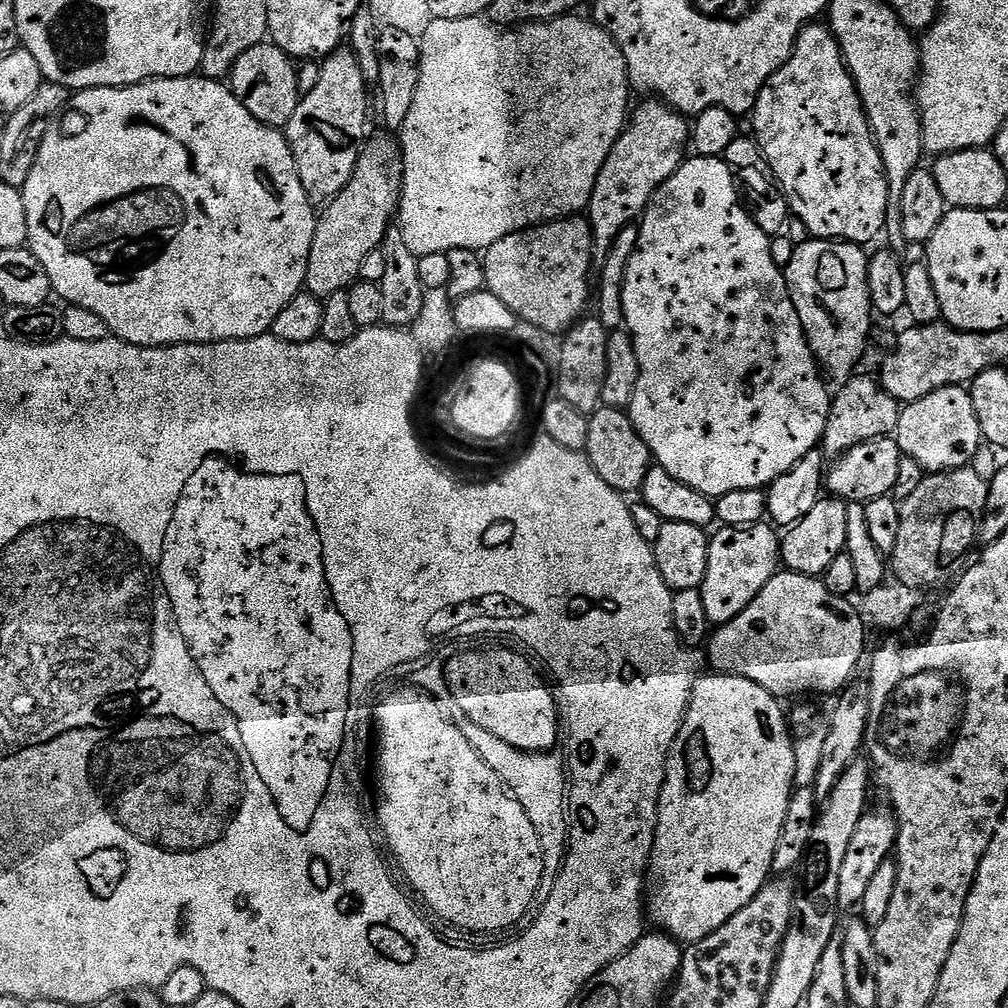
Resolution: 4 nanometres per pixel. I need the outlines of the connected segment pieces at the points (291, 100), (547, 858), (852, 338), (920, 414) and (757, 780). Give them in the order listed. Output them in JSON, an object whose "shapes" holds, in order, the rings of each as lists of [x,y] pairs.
{"shapes":[[[[265,42],[246,50],[238,62],[234,62],[230,87],[234,95],[269,128],[283,129],[290,122],[294,110],[300,105],[302,93],[298,90],[296,82],[297,65],[293,57],[278,47],[277,44]]],[[[513,751],[512,764],[504,765],[502,761],[493,759],[491,766],[504,781],[509,789],[517,790],[523,784],[529,784],[532,789],[528,792],[526,799],[526,818],[534,822],[534,830],[538,830],[538,838],[542,842],[542,854],[544,855],[544,869],[542,870],[542,882],[538,882],[538,890],[534,894],[534,905],[537,909],[544,908],[546,902],[550,902],[550,894],[554,894],[554,882],[558,882],[560,866],[564,862],[566,855],[566,845],[568,843],[568,817],[566,815],[566,776],[562,771],[562,760],[556,754],[529,754],[526,752]]],[[[819,238],[805,241],[788,260],[788,295],[808,340],[808,349],[816,355],[816,363],[829,377],[832,375],[837,382],[843,382],[857,371],[856,363],[868,344],[868,331],[872,328],[874,309],[868,293],[869,253],[859,244]]],[[[967,387],[943,388],[900,409],[894,439],[901,453],[923,466],[925,473],[952,472],[971,465],[982,446],[974,402]]],[[[711,674],[712,676],[701,675],[697,679],[696,685],[692,688],[692,697],[688,703],[688,712],[684,716],[684,725],[678,730],[678,738],[674,738],[672,749],[668,751],[668,761],[666,762],[666,774],[664,775],[664,785],[660,791],[660,801],[658,802],[658,818],[656,819],[656,833],[654,834],[654,846],[652,847],[652,856],[648,860],[648,871],[644,882],[644,891],[646,893],[646,916],[649,921],[652,920],[659,931],[669,935],[673,940],[681,945],[687,946],[698,942],[702,938],[706,938],[710,934],[714,934],[714,930],[718,930],[718,926],[722,926],[726,922],[730,922],[730,918],[734,918],[734,914],[738,914],[738,910],[742,910],[742,906],[746,906],[746,902],[750,902],[754,898],[754,894],[758,894],[758,890],[762,890],[762,886],[768,883],[773,875],[772,863],[774,862],[775,847],[778,845],[779,834],[782,832],[782,826],[786,819],[787,807],[790,806],[791,796],[794,791],[795,780],[795,746],[794,736],[790,731],[790,720],[780,709],[781,701],[773,696],[771,692],[767,692],[762,686],[758,686],[758,682],[750,682],[750,678],[742,678],[741,676],[729,676],[727,674]]]]}

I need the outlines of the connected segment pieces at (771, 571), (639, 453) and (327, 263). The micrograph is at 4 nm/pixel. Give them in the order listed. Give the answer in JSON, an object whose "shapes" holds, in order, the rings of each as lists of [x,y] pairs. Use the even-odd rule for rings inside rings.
{"shapes":[[[[761,522],[749,528],[721,527],[719,531],[711,533],[708,542],[706,578],[699,587],[702,603],[706,605],[706,618],[710,618],[714,626],[729,624],[731,620],[738,618],[738,614],[742,614],[742,610],[746,610],[746,606],[754,602],[756,595],[766,586],[766,582],[770,582],[770,578],[776,575],[782,564],[780,559],[781,537],[778,532],[776,536],[775,530],[768,525],[768,522]]],[[[599,407],[588,416],[590,436],[586,438],[584,452],[594,466],[598,478],[621,494],[639,493],[648,469],[653,467],[652,451],[632,424],[631,415],[619,408]]],[[[383,135],[377,140],[369,139],[361,147],[352,181],[333,200],[327,201],[325,208],[328,209],[324,213],[319,213],[304,279],[304,288],[314,296],[327,298],[345,291],[359,277],[362,258],[381,247],[384,235],[397,215],[404,162],[399,143],[391,135]]]]}

